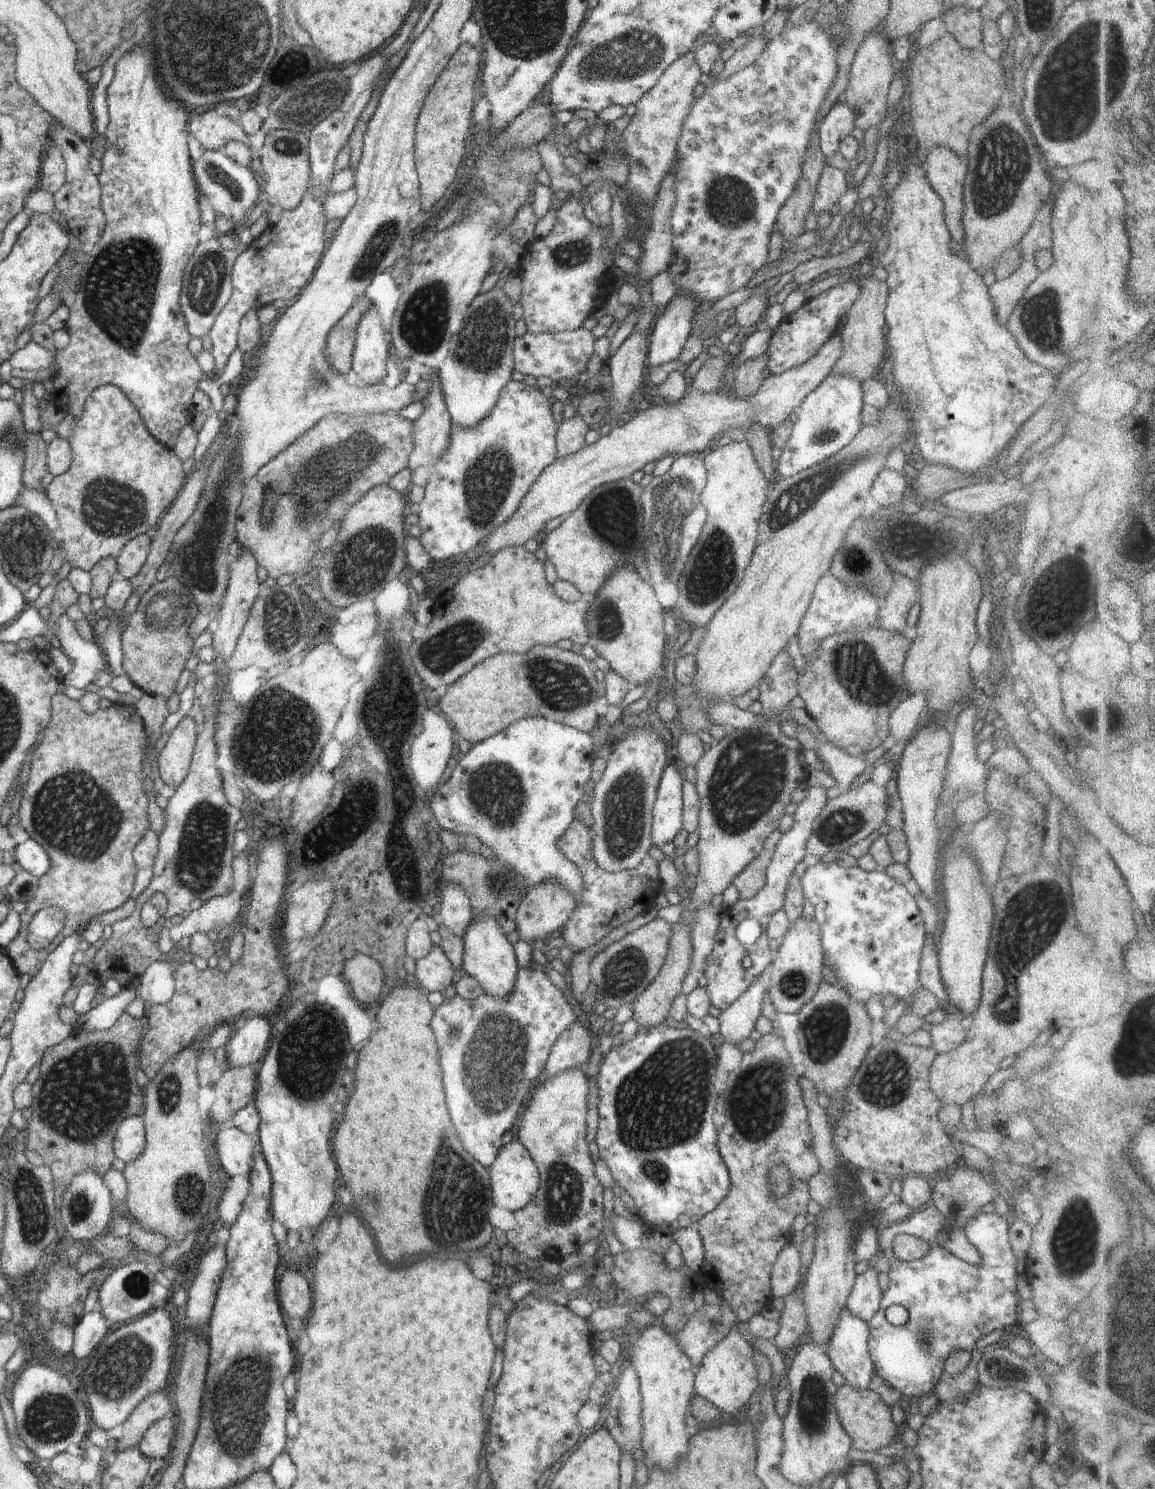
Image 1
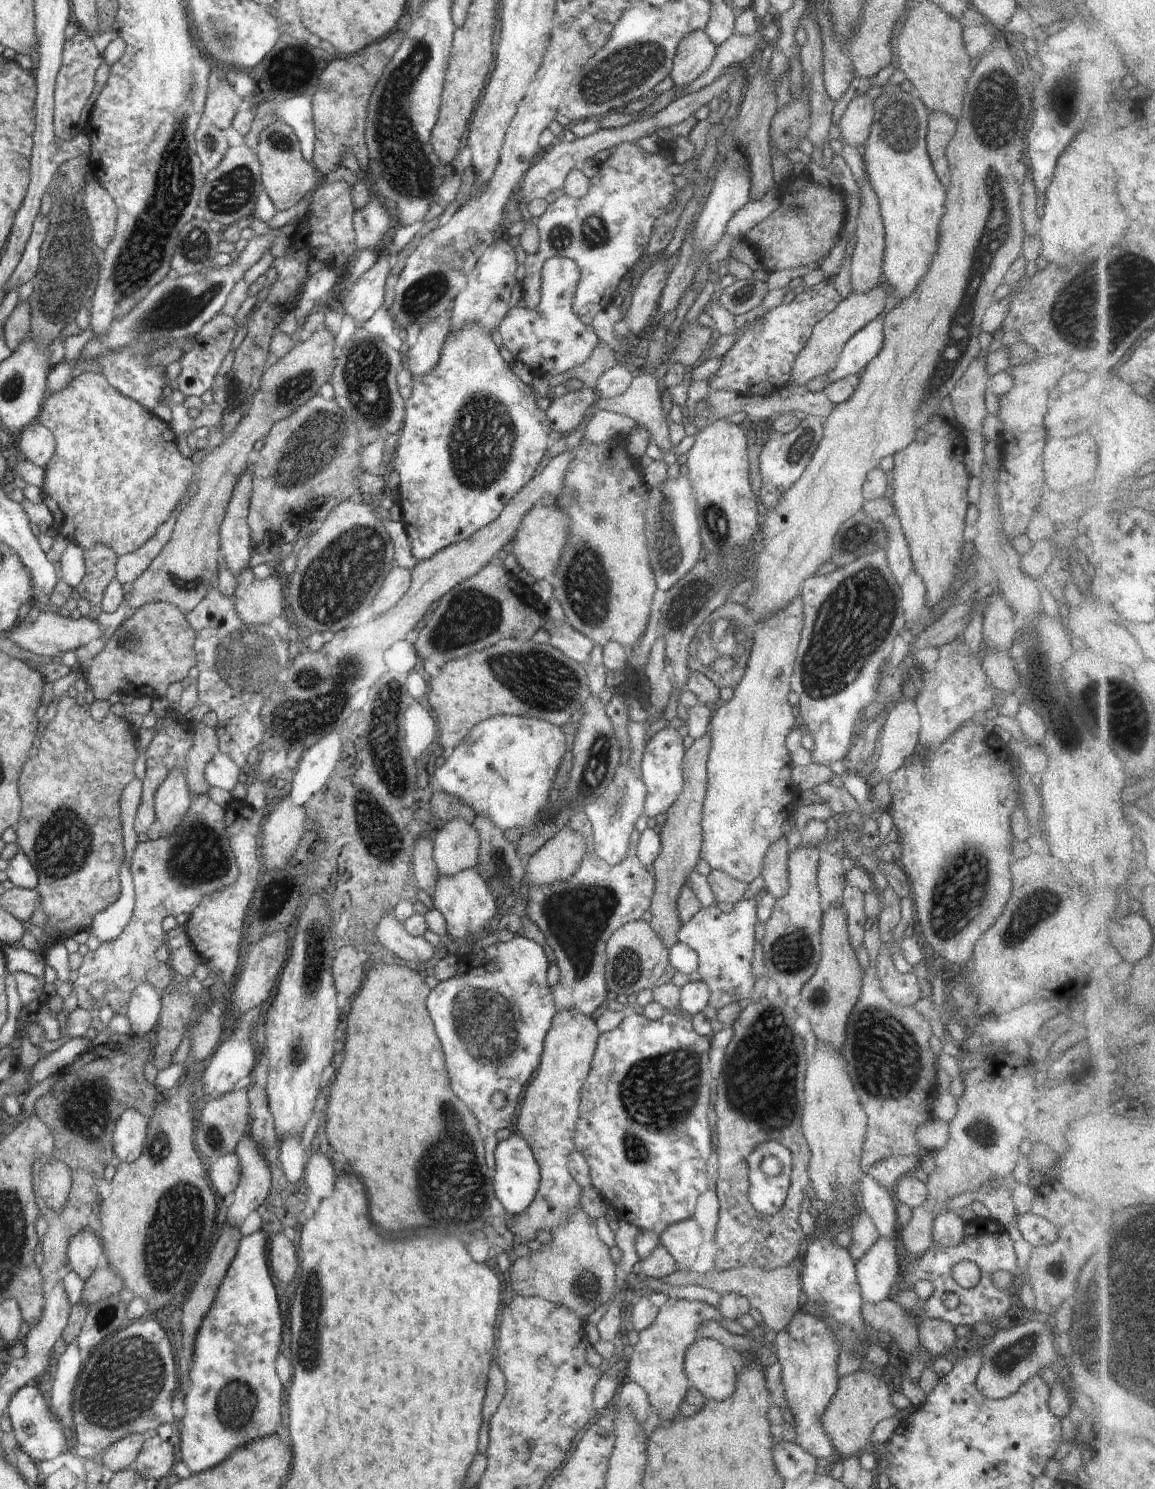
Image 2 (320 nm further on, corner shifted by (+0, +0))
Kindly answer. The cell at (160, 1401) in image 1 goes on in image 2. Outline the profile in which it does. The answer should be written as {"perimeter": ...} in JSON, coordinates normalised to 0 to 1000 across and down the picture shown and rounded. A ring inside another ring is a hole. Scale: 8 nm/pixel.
{"perimeter":[[[128,961],[124,964],[115,963],[100,968],[88,975],[89,985],[94,986],[99,989],[111,987],[118,981],[121,973],[127,966],[135,964],[135,961]]]}

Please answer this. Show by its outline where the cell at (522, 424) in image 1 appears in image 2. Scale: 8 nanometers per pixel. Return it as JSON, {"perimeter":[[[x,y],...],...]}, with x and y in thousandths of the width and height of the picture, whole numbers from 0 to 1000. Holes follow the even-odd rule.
{"perimeter":[[[402,218],[398,222],[389,223],[386,230],[381,235],[381,242],[374,250],[358,254],[357,266],[351,269],[351,282],[348,286],[348,291],[344,296],[341,308],[338,315],[342,315],[346,320],[345,328],[346,330],[345,340],[348,342],[348,349],[351,357],[357,363],[357,373],[362,377],[367,377],[382,371],[384,368],[406,361],[423,352],[425,352],[440,339],[440,337],[450,330],[461,321],[467,310],[471,308],[473,302],[476,301],[476,283],[470,275],[465,273],[466,265],[460,259],[455,259],[447,251],[442,249],[442,244],[435,242],[432,234],[427,230],[427,227],[414,218]]]}

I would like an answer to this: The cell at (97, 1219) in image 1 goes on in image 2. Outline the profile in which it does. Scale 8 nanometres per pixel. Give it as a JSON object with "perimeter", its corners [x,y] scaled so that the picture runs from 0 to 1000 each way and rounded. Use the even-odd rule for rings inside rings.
{"perimeter":[[[73,825],[62,830],[58,840],[59,850],[74,861],[83,852],[92,850],[89,835],[84,827],[78,827]]]}

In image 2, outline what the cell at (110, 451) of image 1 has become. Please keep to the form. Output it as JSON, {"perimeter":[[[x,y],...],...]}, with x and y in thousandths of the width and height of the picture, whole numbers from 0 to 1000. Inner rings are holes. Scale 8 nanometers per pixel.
{"perimeter":[[[75,249],[74,251],[69,251],[69,253],[64,254],[55,262],[52,262],[48,265],[42,265],[40,263],[38,266],[37,273],[31,283],[42,287],[47,291],[48,296],[48,304],[47,304],[47,306],[43,308],[43,310],[40,313],[38,326],[36,326],[37,338],[45,345],[46,354],[50,359],[54,359],[71,369],[78,369],[81,365],[90,365],[102,374],[116,371],[123,365],[126,365],[128,363],[131,363],[132,360],[135,359],[137,355],[145,349],[156,337],[158,336],[158,334],[162,332],[164,326],[168,322],[167,320],[171,316],[171,314],[165,310],[165,308],[162,308],[156,305],[156,302],[152,300],[152,292],[145,284],[139,282],[133,277],[123,273],[119,270],[100,263],[100,261],[98,261],[87,251]]]}

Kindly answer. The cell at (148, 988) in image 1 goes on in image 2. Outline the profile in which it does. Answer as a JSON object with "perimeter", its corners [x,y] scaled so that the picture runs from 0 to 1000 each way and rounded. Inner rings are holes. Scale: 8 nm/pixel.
{"perimeter":[[[128,658],[121,660],[113,669],[108,682],[114,689],[113,696],[127,696],[130,693],[134,692],[139,677],[139,667],[133,664],[133,661]]]}

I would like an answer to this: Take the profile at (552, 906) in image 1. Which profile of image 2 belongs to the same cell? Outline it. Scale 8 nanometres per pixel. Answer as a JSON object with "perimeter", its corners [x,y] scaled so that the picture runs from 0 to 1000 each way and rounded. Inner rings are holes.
{"perimeter":[[[488,555],[457,578],[454,591],[458,595],[474,595],[492,591],[500,586],[506,570],[506,563]]]}

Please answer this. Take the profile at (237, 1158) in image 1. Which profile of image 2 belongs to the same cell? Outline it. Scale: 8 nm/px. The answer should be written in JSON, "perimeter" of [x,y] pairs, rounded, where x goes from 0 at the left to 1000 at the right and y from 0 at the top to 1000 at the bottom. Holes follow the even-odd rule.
{"perimeter":[[[203,774],[189,777],[189,779],[182,782],[179,790],[183,797],[193,804],[203,801],[209,790],[209,782],[206,776]]]}

